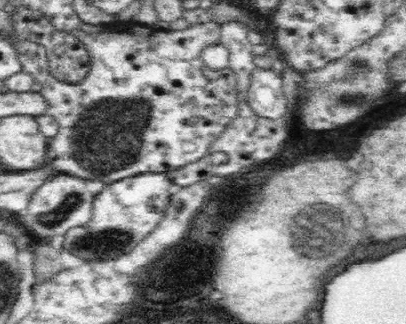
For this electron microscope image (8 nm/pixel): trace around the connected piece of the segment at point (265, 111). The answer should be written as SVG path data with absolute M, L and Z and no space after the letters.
M256 67L247 90L247 102L259 116L271 120L283 118L287 98L283 93L281 77L272 68Z

